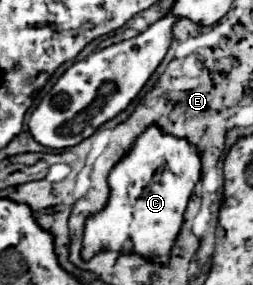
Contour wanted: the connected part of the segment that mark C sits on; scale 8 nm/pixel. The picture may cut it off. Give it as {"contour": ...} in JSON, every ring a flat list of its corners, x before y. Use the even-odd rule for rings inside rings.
{"contour":[[149,126,135,140,133,150,111,170,109,202,99,214,87,220,81,256,89,260,101,250,115,250,125,254,137,252,145,258,165,264,181,230,183,212,199,176,201,160,195,148,185,138,175,138,163,134,157,126],[165,172,169,174,159,176]]}

